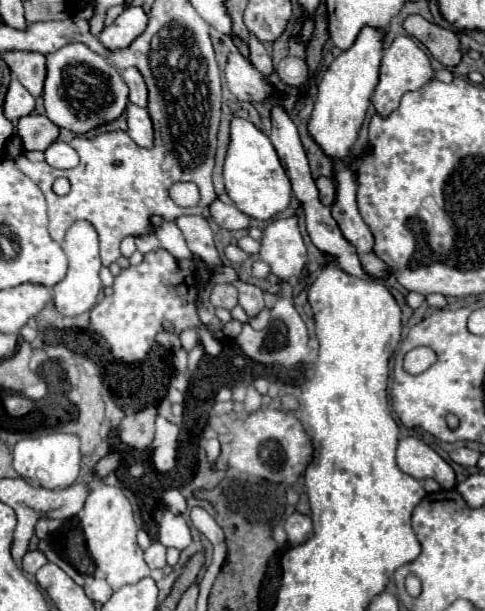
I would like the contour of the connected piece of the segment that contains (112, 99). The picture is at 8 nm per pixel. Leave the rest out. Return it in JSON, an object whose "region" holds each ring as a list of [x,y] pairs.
{"region":[[[68,43],[56,53],[46,55],[46,61],[48,75],[44,83],[44,105],[48,119],[56,127],[64,127],[80,135],[102,125],[104,121],[114,121],[124,113],[128,87],[118,69],[112,67],[106,57],[94,53],[84,43]]]}

